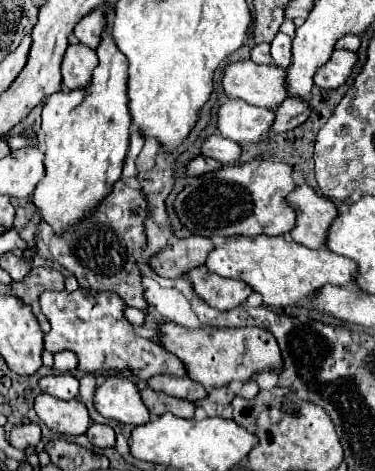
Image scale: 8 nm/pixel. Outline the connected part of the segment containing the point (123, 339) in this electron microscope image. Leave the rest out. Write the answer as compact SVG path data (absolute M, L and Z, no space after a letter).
M76 289L72 293L42 293L40 295L42 313L48 317L52 331L44 337L46 351L58 353L70 349L78 357L78 369L84 373L100 373L110 369L130 369L138 379L148 381L154 375L174 375L184 377L184 363L164 351L162 345L142 339L134 333L132 323L124 317L126 301L120 301L116 293L88 293L88 289Z

